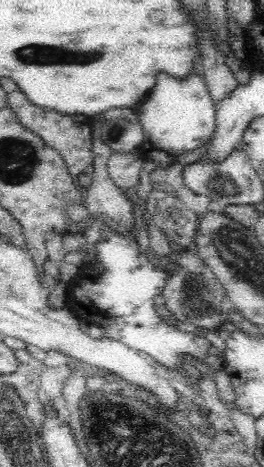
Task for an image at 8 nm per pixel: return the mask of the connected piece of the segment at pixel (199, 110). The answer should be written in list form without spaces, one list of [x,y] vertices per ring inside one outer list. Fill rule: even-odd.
[[[199,69],[185,80],[171,78],[171,75],[157,75],[155,87],[137,109],[138,121],[144,134],[140,146],[141,158],[157,161],[162,168],[177,161],[179,155],[203,147],[210,141],[216,127],[216,110]]]

